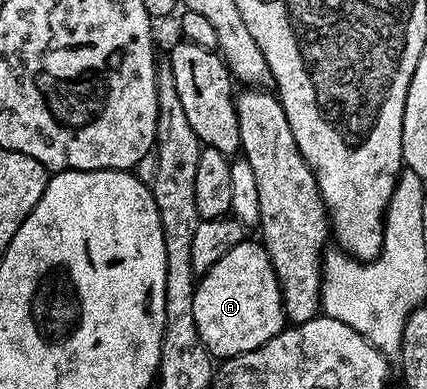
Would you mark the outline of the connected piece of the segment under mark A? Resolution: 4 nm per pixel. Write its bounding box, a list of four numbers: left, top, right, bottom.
[193,238,286,358]

